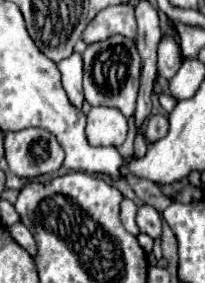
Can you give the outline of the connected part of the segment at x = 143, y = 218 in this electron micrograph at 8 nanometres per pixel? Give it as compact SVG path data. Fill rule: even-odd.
M140 205L138 207L138 213L136 213L136 223L138 223L138 229L150 237L160 237L162 233L162 223L160 223L160 215L154 207L150 205Z

